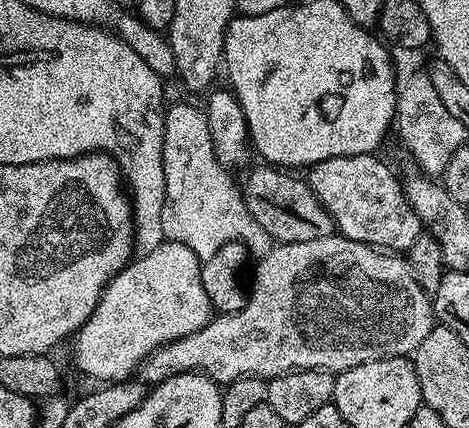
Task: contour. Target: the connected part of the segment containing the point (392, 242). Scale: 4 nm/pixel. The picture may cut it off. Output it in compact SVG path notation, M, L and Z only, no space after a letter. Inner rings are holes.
M362 153L359 157L334 157L328 161L319 161L310 166L309 175L305 180L315 192L317 200L324 205L325 211L332 217L334 228L350 241L373 245L380 251L406 251L413 247L413 243L424 232L419 216L407 202L403 193L400 178L383 161L378 161L378 156Z

